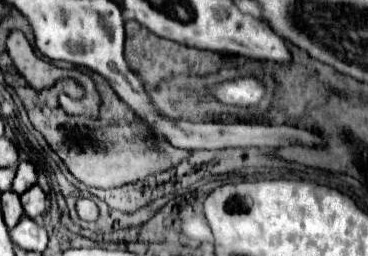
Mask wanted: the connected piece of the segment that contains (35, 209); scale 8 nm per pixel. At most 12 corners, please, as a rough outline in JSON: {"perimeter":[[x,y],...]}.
{"perimeter":[[31,186],[21,204],[29,218],[45,214],[45,194],[39,186]]}

